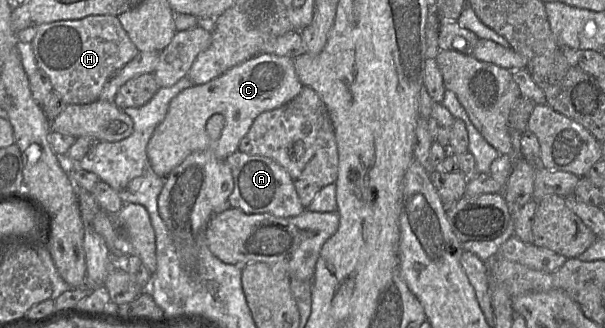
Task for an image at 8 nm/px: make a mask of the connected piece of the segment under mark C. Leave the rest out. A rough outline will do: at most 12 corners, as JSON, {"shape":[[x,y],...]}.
{"shape":[[262,53],[171,100],[147,144],[166,178],[210,148],[226,160],[257,116],[302,88],[294,58]]}

